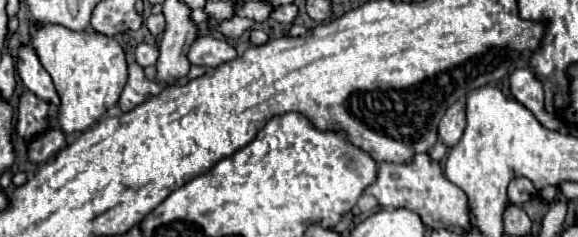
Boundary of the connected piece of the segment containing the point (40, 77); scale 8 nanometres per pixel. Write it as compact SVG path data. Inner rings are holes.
M20 44L18 50L18 58L16 58L16 72L22 80L22 84L34 92L38 98L48 100L52 104L58 104L60 98L56 96L56 88L52 84L52 78L48 76L48 72L44 72L44 66L40 64L36 50L32 48L32 44Z

